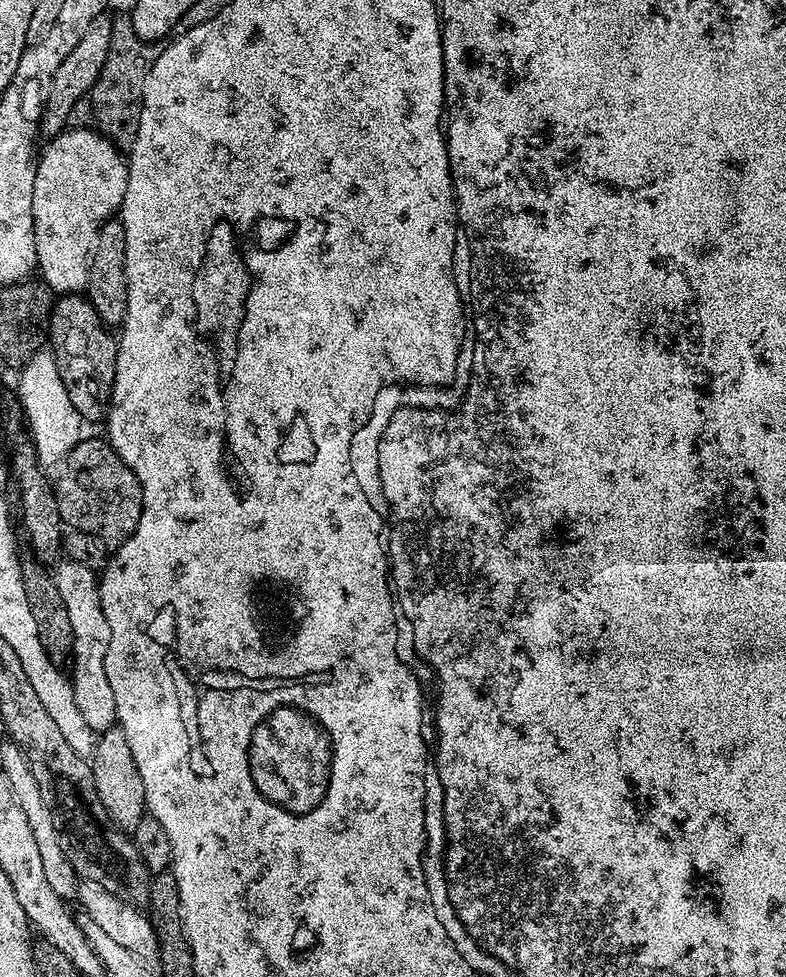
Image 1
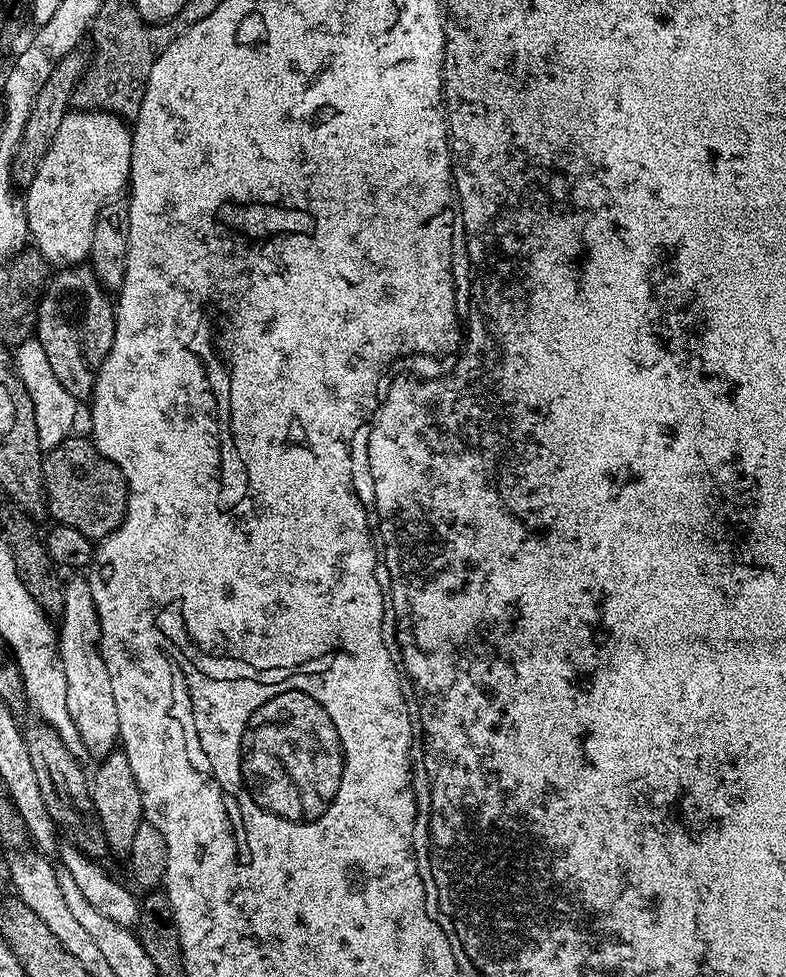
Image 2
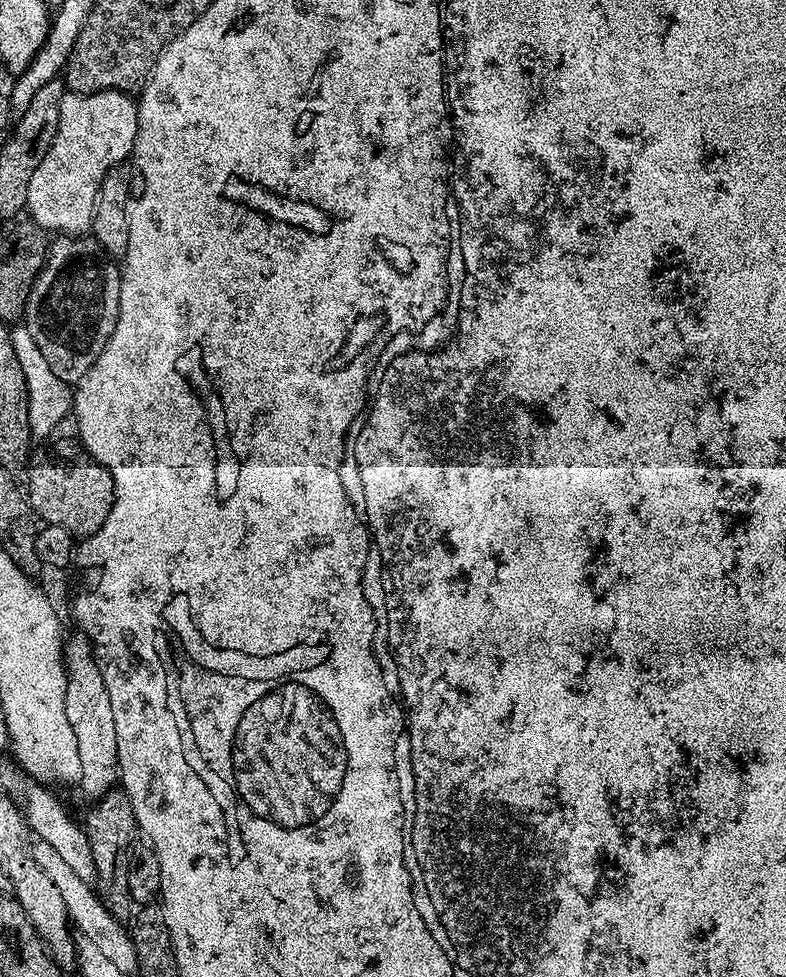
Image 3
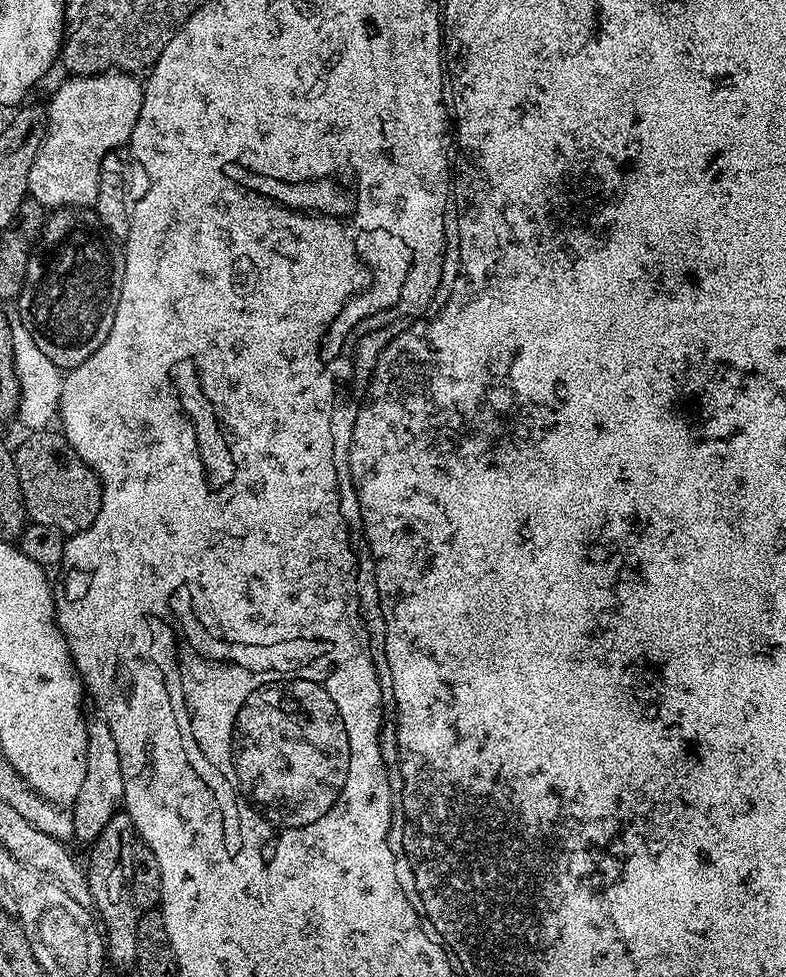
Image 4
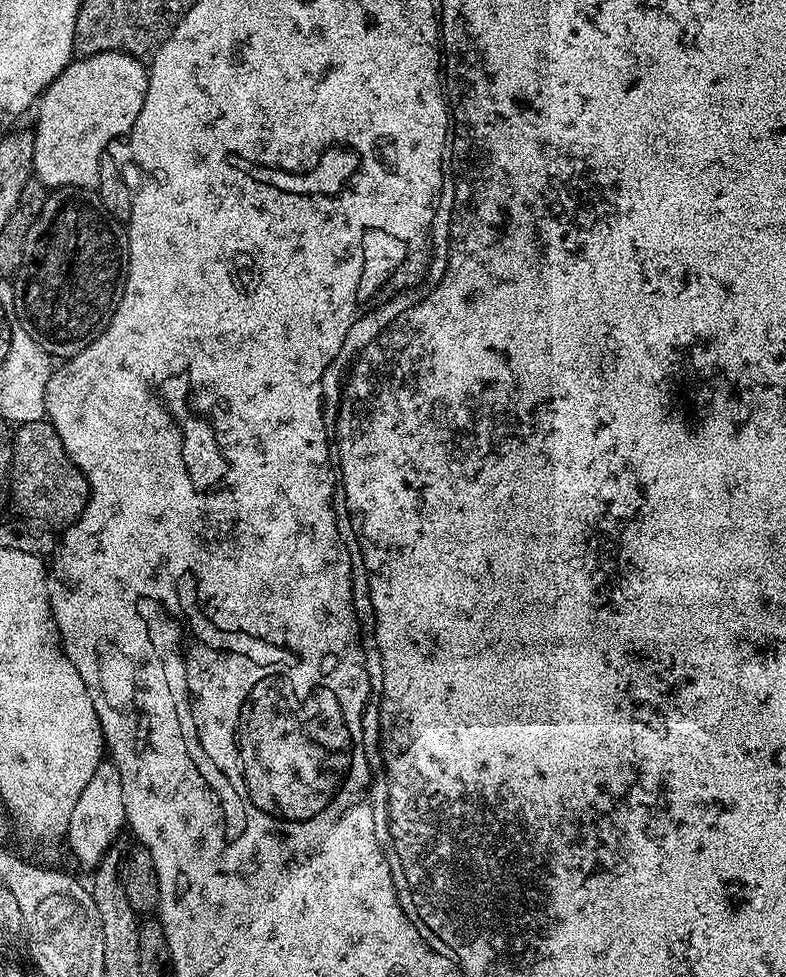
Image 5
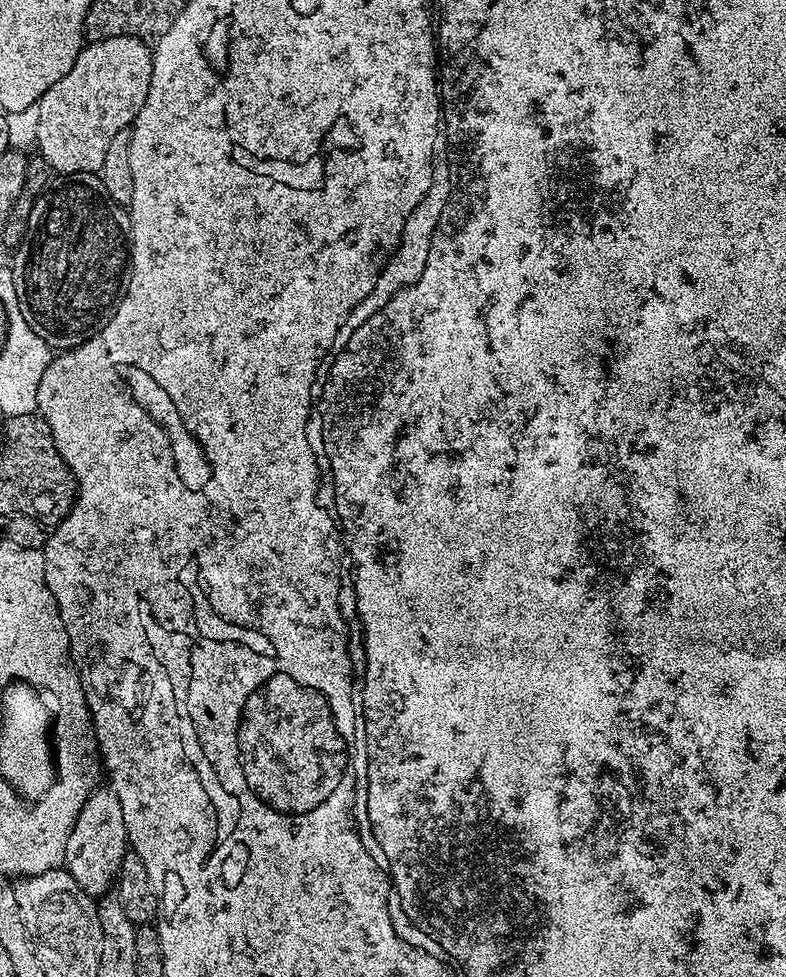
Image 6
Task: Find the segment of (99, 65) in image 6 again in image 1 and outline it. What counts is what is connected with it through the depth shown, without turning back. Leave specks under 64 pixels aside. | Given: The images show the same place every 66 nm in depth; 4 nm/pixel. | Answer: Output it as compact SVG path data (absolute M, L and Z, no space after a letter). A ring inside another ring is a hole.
M69 126L57 136L51 137L43 145L36 162L34 174L34 206L32 217L34 226L34 246L36 247L36 266L45 284L56 294L80 294L88 286L88 262L105 220L115 217L120 203L126 194L128 181L128 161L121 149L108 137L93 128Z

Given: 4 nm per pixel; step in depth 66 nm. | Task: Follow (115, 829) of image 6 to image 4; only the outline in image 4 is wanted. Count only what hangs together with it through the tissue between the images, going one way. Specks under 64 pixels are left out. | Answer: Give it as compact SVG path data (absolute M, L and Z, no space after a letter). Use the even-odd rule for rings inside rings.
M96 718L96 721L88 724L86 778L82 781L82 790L78 790L78 798L70 805L76 840L96 840L102 826L106 826L106 822L110 822L110 818L121 807L123 798L122 762L118 762L118 746L114 743L114 734L110 734L110 726L104 719Z

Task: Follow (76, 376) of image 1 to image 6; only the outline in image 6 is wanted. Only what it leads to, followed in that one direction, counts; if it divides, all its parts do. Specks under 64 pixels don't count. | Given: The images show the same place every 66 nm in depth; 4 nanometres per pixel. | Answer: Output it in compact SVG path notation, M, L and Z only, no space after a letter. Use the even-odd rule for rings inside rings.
M75 172L69 176L61 175L56 185L45 187L44 191L34 202L34 210L30 210L30 222L26 226L26 234L22 238L22 242L14 250L16 256L10 261L12 269L12 281L14 282L14 290L18 294L18 310L22 310L22 318L26 318L26 322L30 326L30 330L34 330L34 334L38 334L38 338L42 338L42 342L46 342L48 347L53 350L67 350L69 348L77 348L77 346L100 331L101 324L104 323L106 317L116 307L121 295L122 285L126 280L126 269L130 264L130 218L128 217L128 208L123 204L114 202L114 198L110 198L110 194L106 194L106 186L102 186L99 175L94 172Z

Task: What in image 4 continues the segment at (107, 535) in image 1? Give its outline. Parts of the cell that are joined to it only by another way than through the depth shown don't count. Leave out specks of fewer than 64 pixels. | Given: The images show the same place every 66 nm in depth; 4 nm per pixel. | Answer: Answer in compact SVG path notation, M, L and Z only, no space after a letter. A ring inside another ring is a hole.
M36 430L29 440L15 449L16 469L20 493L24 496L24 511L34 524L54 526L60 532L71 534L86 530L98 518L102 502L102 486L93 468L88 468L82 458L59 432Z

